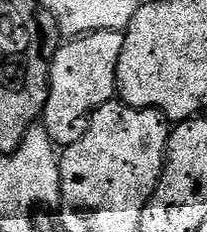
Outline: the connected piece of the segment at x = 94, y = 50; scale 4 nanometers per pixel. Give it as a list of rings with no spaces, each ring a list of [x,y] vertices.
[[[94,31],[88,35],[77,35],[70,41],[64,42],[53,57],[49,101],[43,110],[41,125],[48,131],[56,148],[62,149],[69,145],[77,145],[77,141],[81,141],[81,137],[85,137],[89,129],[89,121],[93,112],[101,109],[101,105],[110,103],[116,98],[117,61],[121,61],[123,37],[124,32],[121,31]]]

